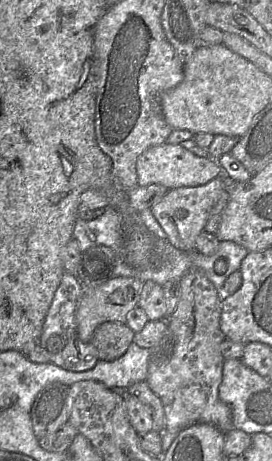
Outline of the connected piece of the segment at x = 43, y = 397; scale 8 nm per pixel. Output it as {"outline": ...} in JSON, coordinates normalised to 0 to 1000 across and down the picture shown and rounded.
{"outline":[[[199,829],[143,848],[110,892],[118,933],[136,952],[243,918],[261,887],[265,863],[250,835]]]}

